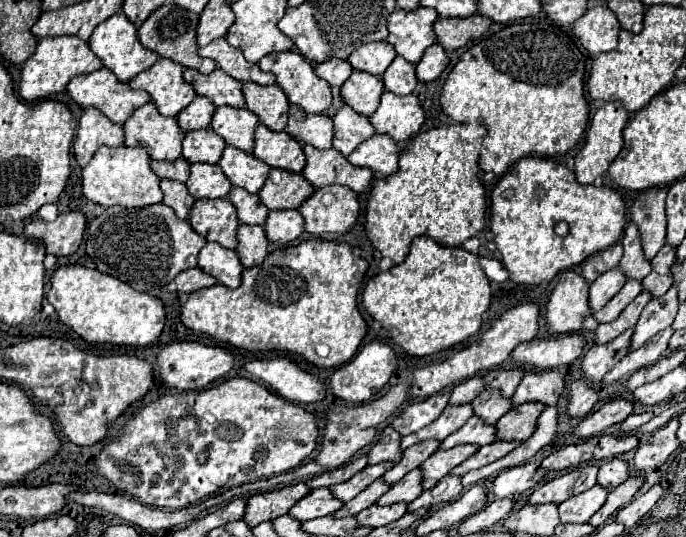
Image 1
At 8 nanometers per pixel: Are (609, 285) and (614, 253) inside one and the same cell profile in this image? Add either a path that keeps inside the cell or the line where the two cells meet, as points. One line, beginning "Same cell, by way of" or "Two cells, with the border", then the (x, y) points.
Two cells, with the border (589, 283), (597, 280), (604, 272), (609, 272), (618, 267)

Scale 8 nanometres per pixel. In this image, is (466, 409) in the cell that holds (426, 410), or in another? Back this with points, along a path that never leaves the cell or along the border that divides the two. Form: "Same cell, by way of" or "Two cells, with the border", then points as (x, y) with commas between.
Two cells, with the border (412, 434), (419, 432), (428, 424), (434, 423), (434, 420), (437, 420), (438, 416), (442, 415), (442, 412), (445, 411), (448, 405)

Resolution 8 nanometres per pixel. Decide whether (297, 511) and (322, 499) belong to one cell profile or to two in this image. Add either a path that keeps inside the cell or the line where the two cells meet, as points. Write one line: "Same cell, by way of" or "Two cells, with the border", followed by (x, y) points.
Same cell, by way of (310, 508)

